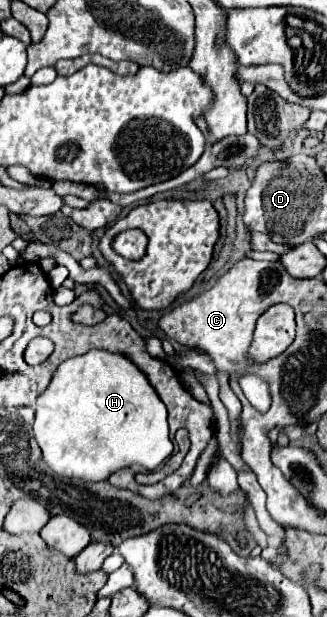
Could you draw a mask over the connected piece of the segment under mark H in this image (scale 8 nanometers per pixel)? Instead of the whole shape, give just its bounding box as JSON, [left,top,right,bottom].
[34,350,172,482]

